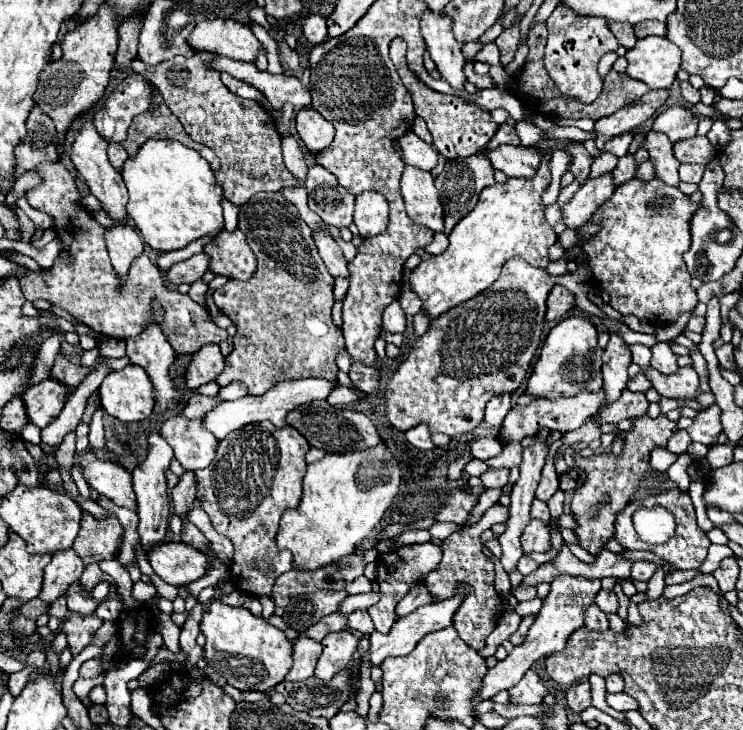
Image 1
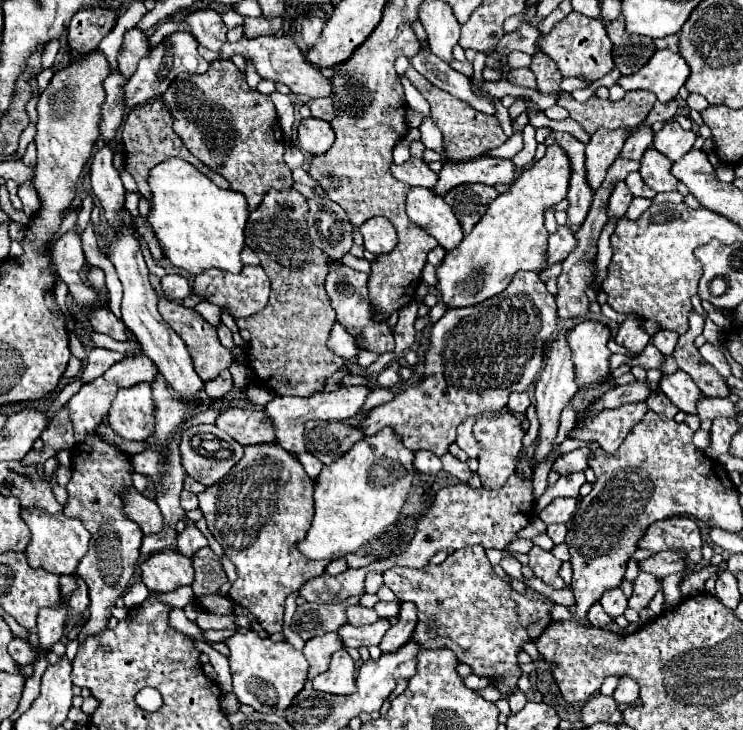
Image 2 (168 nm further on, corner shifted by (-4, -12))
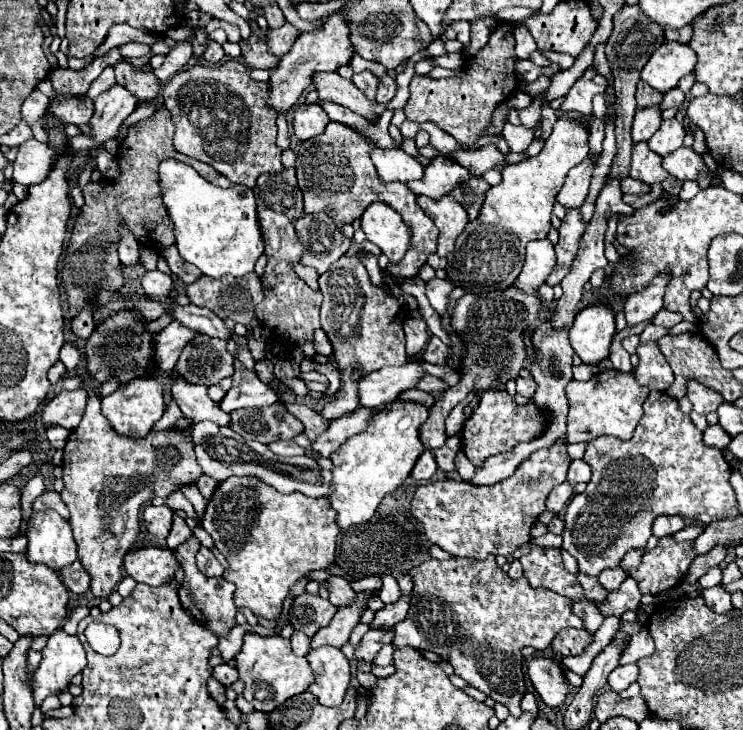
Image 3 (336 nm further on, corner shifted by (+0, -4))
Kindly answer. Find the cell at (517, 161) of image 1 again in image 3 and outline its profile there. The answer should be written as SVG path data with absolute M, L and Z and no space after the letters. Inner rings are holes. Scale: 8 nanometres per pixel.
M437 156L425 166L423 178L409 182L407 188L411 188L411 192L417 196L429 196L433 200L439 200L469 178L471 174L467 168L445 156Z

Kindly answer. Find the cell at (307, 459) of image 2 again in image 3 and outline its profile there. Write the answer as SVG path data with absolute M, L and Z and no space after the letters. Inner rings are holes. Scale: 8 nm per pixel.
M289 440L289 442L273 442L273 444L268 445L269 450L273 452L273 454L279 454L282 457L294 457L294 456L303 456L303 448L297 444L297 442L293 442L293 440Z

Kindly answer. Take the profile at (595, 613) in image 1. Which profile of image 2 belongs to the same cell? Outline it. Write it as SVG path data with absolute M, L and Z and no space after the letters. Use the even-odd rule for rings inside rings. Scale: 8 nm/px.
M593 604L593 606L591 606L591 612L587 614L587 618L589 618L589 622L591 622L595 628L605 628L607 624L611 624L611 618L603 612L601 604Z

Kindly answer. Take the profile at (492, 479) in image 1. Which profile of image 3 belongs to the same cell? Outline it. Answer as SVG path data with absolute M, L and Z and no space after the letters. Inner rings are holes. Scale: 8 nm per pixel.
M505 386L499 388L489 388L481 394L479 406L473 410L471 418L465 420L463 424L463 434L461 434L461 444L465 456L471 460L473 466L483 464L493 454L501 452L511 452L519 440L535 440L547 430L547 414L533 402L529 400L525 406L519 406L513 396L507 394Z

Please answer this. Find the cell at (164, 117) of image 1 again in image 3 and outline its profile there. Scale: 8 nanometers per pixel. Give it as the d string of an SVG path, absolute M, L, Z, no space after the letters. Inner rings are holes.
M157 106L155 116L131 126L125 140L121 142L119 154L117 154L117 164L119 164L117 180L89 182L83 188L85 204L81 206L79 216L73 224L67 254L63 258L63 268L61 268L61 284L67 294L71 318L75 318L87 306L89 300L93 302L99 290L119 292L119 288L123 286L125 282L123 270L117 258L117 244L121 240L121 234L117 232L119 226L127 226L141 246L159 250L175 244L173 222L161 198L159 172L157 172L161 160L177 158L189 164L191 168L195 168L211 184L217 184L223 188L231 186L231 182L223 174L219 174L215 168L179 154L173 148L173 134L175 134L175 124L171 122L169 110L165 106Z

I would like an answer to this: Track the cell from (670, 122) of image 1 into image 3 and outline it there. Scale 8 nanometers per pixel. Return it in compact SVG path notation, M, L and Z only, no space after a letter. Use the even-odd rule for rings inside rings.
M671 118L671 120L663 120L661 128L649 138L647 144L659 156L667 156L667 154L675 152L679 146L683 146L683 138L685 138L683 124L677 122L675 118Z

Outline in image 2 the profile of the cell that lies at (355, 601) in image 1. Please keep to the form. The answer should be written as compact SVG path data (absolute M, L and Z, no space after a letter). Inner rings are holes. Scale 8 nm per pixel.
M393 600L393 602L377 602L375 604L375 612L381 616L381 618L391 618L391 616L397 616L399 614L399 600Z

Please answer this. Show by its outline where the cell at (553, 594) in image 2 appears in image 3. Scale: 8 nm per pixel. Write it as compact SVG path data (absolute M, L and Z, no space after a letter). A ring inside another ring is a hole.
M573 602L573 612L583 620L583 626L589 634L595 634L603 622L603 616L599 616L599 610L589 602Z

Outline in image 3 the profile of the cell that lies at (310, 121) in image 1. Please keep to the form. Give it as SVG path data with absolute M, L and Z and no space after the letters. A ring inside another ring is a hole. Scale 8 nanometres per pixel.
M301 104L293 114L293 130L299 140L309 140L325 130L329 116L319 104Z

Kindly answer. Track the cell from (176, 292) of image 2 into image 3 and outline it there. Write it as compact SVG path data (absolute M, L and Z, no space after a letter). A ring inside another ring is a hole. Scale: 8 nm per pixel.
M153 270L153 272L143 274L141 286L143 286L145 296L163 298L173 290L173 280L171 280L171 276L167 276L167 274L159 272L159 270Z

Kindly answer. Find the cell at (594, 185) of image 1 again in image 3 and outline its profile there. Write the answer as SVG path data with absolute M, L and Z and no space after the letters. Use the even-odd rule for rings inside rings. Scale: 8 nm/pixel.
M547 238L535 240L535 242L527 244L527 260L525 260L523 272L519 274L519 278L515 280L513 286L525 294L533 294L535 290L539 290L539 286L551 274L553 266L555 266L553 244Z

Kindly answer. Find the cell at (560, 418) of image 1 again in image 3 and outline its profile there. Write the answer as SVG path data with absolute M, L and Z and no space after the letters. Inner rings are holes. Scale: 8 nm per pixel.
M645 342L639 344L637 350L641 350L641 362L639 366L635 366L635 374L639 376L639 382L649 384L649 388L653 390L665 392L673 382L673 370L667 364L665 356L661 354L659 344Z

